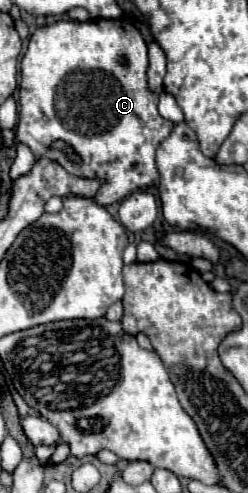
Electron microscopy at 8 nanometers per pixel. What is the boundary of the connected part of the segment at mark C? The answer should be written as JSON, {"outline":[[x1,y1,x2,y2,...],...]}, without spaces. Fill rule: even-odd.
{"outline":[[126,17,92,19,86,23,58,21,36,29,20,61,22,83,20,83,20,119,16,127,16,139,20,143,26,143,36,157,48,155,72,175,100,179,102,187,94,197,98,205,110,205,114,201,122,201,128,193,152,185,158,179,154,163,156,147,170,135,174,123,158,115,156,109,158,95,148,91,146,67,148,67,146,41],[120,55,126,57,126,65,118,63],[58,139,74,149,74,153,80,157,76,163,64,151,50,149,50,145]]}

